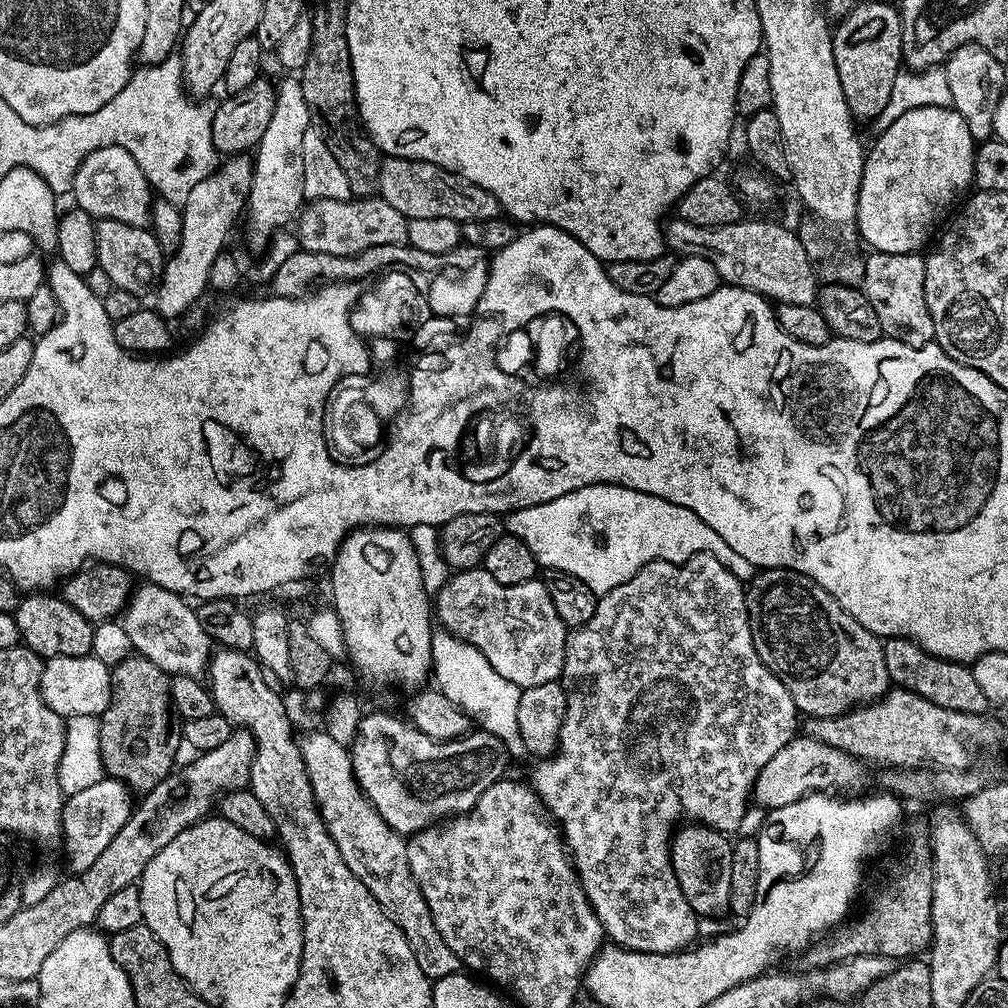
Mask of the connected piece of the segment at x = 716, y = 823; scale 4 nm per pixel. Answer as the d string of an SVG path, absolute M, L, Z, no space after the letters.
M700 552L697 556L692 556L689 560L684 560L680 564L675 564L669 560L655 560L646 566L642 566L642 570L638 570L638 574L634 574L634 578L622 582L622 586L618 586L614 590L603 593L596 601L594 618L590 618L590 622L586 622L569 635L568 649L566 650L566 658L564 659L562 683L567 691L568 697L566 698L566 714L564 715L562 730L560 731L560 742L556 746L555 754L533 763L536 765L532 768L530 787L532 791L540 797L540 802L544 805L548 815L551 816L553 821L558 825L562 833L562 839L570 853L570 859L572 863L576 865L576 875L579 876L582 890L590 902L592 914L598 918L598 922L603 926L605 937L607 937L611 943L619 944L621 948L631 948L634 952L685 951L697 943L698 933L696 930L696 922L698 917L694 910L690 910L690 902L686 902L686 894L682 894L682 886L678 886L678 878L674 874L674 866L672 865L672 837L678 825L681 822L695 822L704 824L707 828L713 828L725 834L735 833L742 822L742 814L750 806L752 787L756 784L756 779L762 770L762 766L766 766L766 762L770 762L770 758L774 758L774 754L778 754L778 750L782 750L782 746L786 746L790 743L798 732L798 729L796 729L798 713L796 711L794 698L790 698L790 690L786 690L786 686L782 686L782 682L758 658L758 650L754 650L752 631L750 630L750 622L748 621L748 597L746 595L745 585L729 568L722 566L722 562L718 562L718 558L714 558L709 552Z

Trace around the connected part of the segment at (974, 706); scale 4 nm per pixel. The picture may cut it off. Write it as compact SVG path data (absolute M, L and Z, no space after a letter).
M902 636L885 639L883 645L888 678L895 687L910 690L946 710L958 710L962 714L975 716L985 715L989 711L990 705L986 694L982 694L982 689L979 688L969 665L931 656L919 644Z

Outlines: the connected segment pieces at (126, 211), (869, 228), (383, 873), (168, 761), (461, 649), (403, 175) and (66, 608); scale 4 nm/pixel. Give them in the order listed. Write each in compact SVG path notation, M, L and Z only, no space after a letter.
M106 146L94 150L85 160L76 167L76 177L72 183L71 195L76 196L75 207L89 212L96 220L113 220L126 222L126 226L148 228L152 218L154 192L149 187L148 180L139 169L138 162L121 146Z
M922 106L910 110L902 114L902 118L895 120L891 126L883 129L879 135L872 148L870 144L864 157L856 215L859 239L864 239L869 244L869 249L886 254L919 253L920 247L928 239L933 239L937 231L936 223L947 214L948 207L960 195L963 197L969 191L968 187L973 187L977 141L972 139L970 126L966 126L962 114L958 114L951 106Z
M325 730L308 732L304 737L301 735L298 743L316 804L320 808L320 817L328 828L330 838L334 838L334 846L342 850L342 862L354 870L362 886L374 894L384 913L396 923L402 934L406 934L406 942L410 942L410 950L414 950L414 958L418 966L422 966L422 974L435 982L446 975L459 973L462 968L460 959L450 946L446 946L446 942L442 942L442 934L438 934L432 921L430 906L426 906L426 898L422 898L422 890L410 870L408 840L393 830L364 796L352 769L351 751Z
M129 654L116 663L112 668L110 706L98 719L100 753L105 773L111 779L122 781L133 793L147 794L173 771L176 751L182 748L182 736L179 731L172 732L170 676L154 666L150 658Z
M443 630L433 631L431 675L434 680L436 676L435 691L446 694L454 706L470 717L477 729L501 740L508 747L509 757L525 755L522 734L518 734L518 698L522 689L514 682L504 680L477 648Z
M390 156L380 160L378 174L379 199L390 202L409 220L416 218L450 218L463 222L501 215L502 209L490 190L482 190L474 182L464 180L454 172L434 166L425 160L407 160Z
M32 590L21 599L15 610L16 625L20 631L20 639L23 647L34 650L42 658L50 656L87 656L94 648L94 624L93 621L82 618L74 606L70 606L64 600L63 595L56 594L48 590Z

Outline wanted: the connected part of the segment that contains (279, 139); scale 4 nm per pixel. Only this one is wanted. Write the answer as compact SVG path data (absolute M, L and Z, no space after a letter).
M288 78L281 84L275 85L276 101L270 114L270 126L266 126L266 134L262 134L260 143L254 149L254 163L252 165L252 185L246 205L246 220L248 216L248 244L254 251L263 253L272 243L272 237L277 232L287 229L288 223L297 219L306 201L302 186L302 138L310 126L306 98L302 98L302 86L299 79Z

